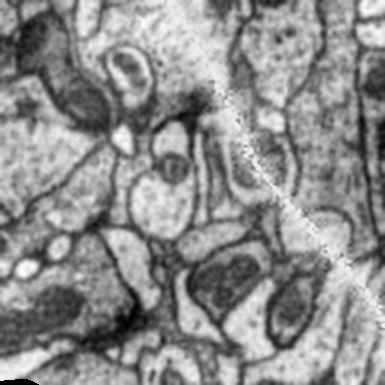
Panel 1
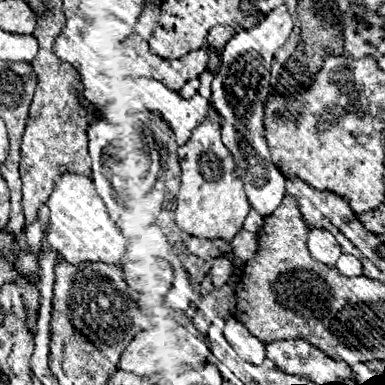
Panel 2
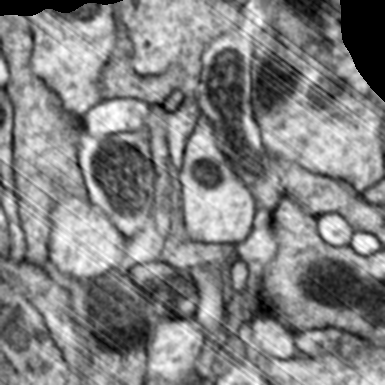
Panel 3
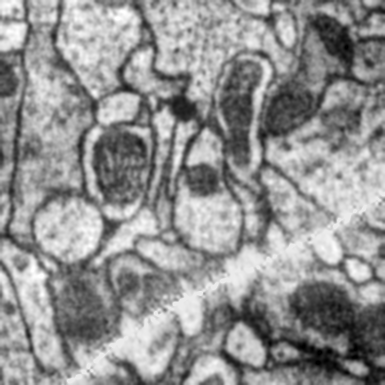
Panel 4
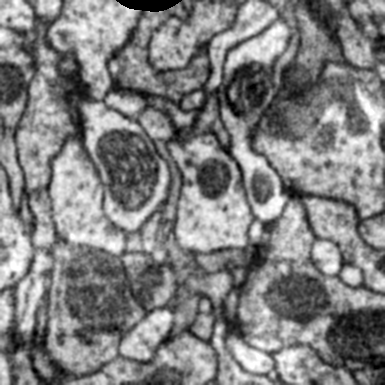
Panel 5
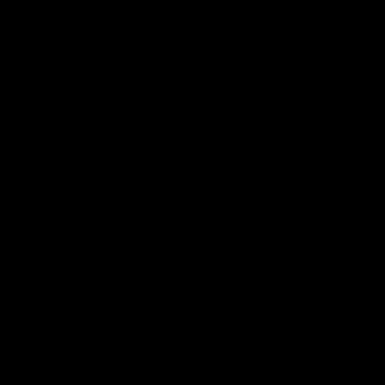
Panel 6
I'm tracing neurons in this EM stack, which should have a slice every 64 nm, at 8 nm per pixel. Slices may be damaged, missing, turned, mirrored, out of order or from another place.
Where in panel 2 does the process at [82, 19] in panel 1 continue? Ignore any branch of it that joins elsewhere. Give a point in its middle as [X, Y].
[242, 85]

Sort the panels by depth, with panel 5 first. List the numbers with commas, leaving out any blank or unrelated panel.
5, 2, 3, 4, 1

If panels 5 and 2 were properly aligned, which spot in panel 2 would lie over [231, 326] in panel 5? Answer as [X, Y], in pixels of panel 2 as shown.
[229, 316]

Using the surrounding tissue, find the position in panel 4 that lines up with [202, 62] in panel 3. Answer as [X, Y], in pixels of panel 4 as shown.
[221, 70]

